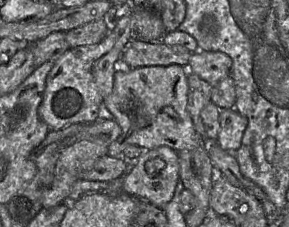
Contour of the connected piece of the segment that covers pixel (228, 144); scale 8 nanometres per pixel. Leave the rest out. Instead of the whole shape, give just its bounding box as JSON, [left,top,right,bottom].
[216,108,248,153]

